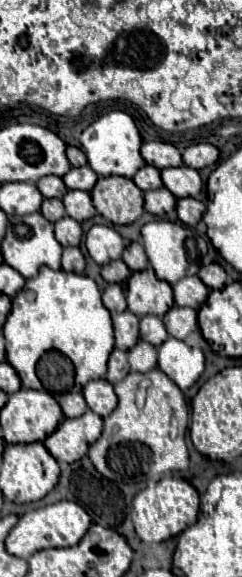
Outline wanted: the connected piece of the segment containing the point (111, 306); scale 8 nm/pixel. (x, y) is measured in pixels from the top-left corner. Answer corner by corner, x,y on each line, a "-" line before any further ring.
108,285
102,293
102,301
104,305
108,307
110,313
120,313
120,311
126,311
126,295
124,295
124,289
122,285

